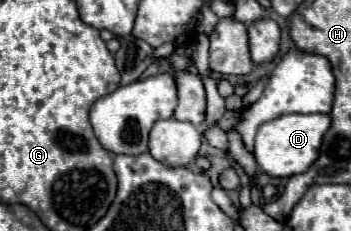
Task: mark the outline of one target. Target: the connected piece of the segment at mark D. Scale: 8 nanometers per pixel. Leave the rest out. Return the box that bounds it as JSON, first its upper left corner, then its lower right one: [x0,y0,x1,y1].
[253,115,331,177]

